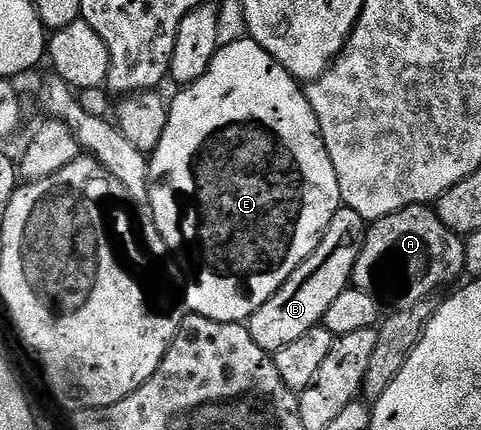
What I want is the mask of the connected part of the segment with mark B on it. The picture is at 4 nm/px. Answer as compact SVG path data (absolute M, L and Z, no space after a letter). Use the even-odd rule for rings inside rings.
M342 205L331 216L331 224L327 224L321 242L311 252L309 259L259 308L249 317L248 328L255 344L259 348L276 352L287 348L287 344L299 340L299 336L307 336L311 328L322 325L325 320L327 308L339 300L344 290L350 289L353 280L353 269L359 260L359 252L363 252L367 219L359 216L350 206Z

